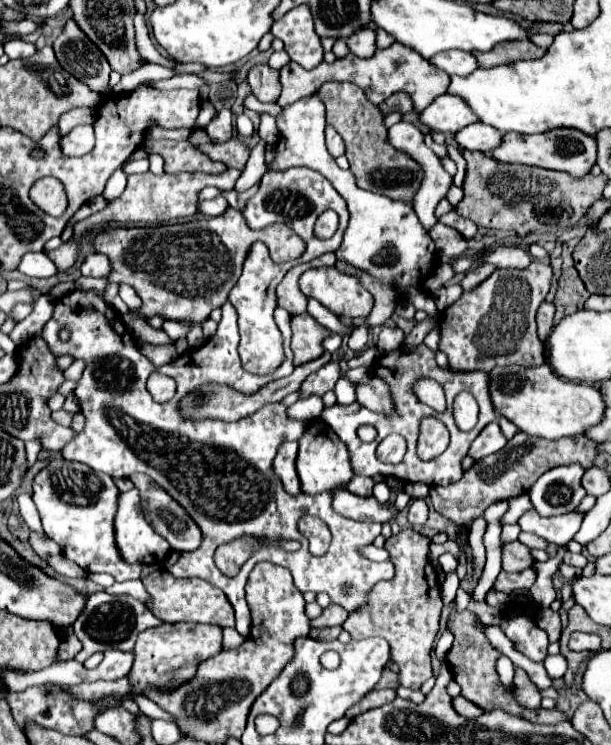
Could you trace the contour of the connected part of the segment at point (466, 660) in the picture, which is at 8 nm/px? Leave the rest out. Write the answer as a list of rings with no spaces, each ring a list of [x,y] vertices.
[[[453,611],[451,617],[449,617],[449,627],[451,627],[453,635],[455,635],[455,641],[453,641],[453,647],[451,647],[449,655],[447,655],[447,663],[451,667],[453,679],[461,687],[461,695],[465,699],[469,699],[471,703],[475,703],[477,707],[481,707],[483,711],[503,709],[503,711],[507,711],[511,715],[519,715],[519,717],[523,717],[523,719],[527,719],[531,723],[543,723],[543,725],[547,725],[547,723],[567,721],[569,719],[567,713],[563,713],[559,709],[551,709],[551,711],[547,711],[547,709],[527,711],[527,709],[523,709],[523,707],[517,705],[515,697],[509,697],[509,695],[503,693],[503,685],[501,685],[499,675],[495,671],[495,661],[499,657],[499,651],[491,647],[489,639],[483,635],[483,631],[479,631],[475,627],[475,623],[477,623],[477,617],[473,613],[467,613],[467,611],[463,611],[463,613],[455,613]]]

